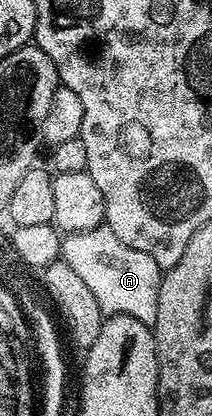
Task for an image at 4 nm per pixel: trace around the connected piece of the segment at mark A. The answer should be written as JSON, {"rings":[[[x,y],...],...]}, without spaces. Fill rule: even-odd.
{"rings":[[[104,222],[92,230],[67,232],[62,236],[62,254],[60,257],[88,285],[88,290],[100,302],[100,310],[106,316],[127,316],[136,318],[144,324],[156,322],[158,309],[158,291],[162,281],[163,269],[143,254],[132,250],[116,238],[116,234]]]}

